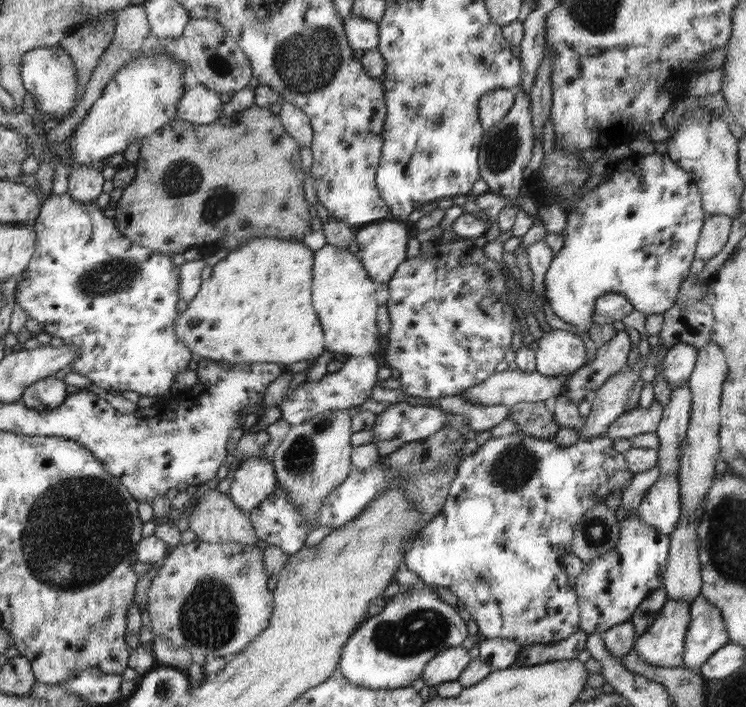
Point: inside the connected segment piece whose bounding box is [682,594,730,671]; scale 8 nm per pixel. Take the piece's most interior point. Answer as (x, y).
(707, 633)

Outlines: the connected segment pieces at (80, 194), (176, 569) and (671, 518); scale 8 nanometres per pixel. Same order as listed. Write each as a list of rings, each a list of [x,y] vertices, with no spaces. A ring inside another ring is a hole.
[[[71,166],[67,193],[81,203],[92,203],[102,194],[105,180],[93,166]]]
[[[196,540],[190,544],[171,547],[160,564],[160,570],[153,576],[147,593],[147,611],[152,621],[150,630],[154,635],[160,634],[168,638],[174,646],[186,649],[197,658],[221,656],[229,659],[260,637],[270,623],[273,594],[270,594],[266,580],[268,574],[264,572],[262,564],[262,550],[256,545]]]
[[[678,471],[661,476],[648,488],[636,514],[660,532],[670,534],[676,530],[683,516]]]

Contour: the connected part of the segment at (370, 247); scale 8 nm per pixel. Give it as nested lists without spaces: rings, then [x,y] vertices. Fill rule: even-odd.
[[[394,218],[377,221],[358,229],[356,244],[359,248],[357,256],[363,262],[363,266],[367,269],[372,280],[375,280],[378,284],[386,284],[400,266],[400,262],[404,262],[407,258],[408,228],[402,222],[394,220]]]

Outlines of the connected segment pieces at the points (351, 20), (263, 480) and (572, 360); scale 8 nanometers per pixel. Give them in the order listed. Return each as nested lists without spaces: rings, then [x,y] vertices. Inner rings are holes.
[[[348,16],[343,20],[343,24],[347,32],[348,43],[357,53],[362,54],[377,48],[379,43],[378,23],[356,16]]]
[[[264,456],[246,457],[234,470],[227,495],[246,513],[255,509],[274,492],[275,465]]]
[[[551,329],[537,341],[536,371],[542,375],[571,375],[585,365],[585,344],[574,332]]]

